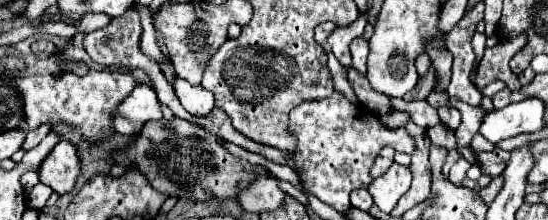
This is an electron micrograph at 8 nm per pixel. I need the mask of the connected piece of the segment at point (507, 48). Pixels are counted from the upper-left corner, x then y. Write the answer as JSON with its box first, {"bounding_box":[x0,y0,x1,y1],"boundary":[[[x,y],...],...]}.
{"bounding_box":[477,36,527,90],"boundary":[[[517,36],[513,40],[499,42],[493,48],[485,48],[485,56],[481,58],[481,64],[479,64],[477,88],[483,90],[489,82],[502,80],[510,90],[520,89],[521,84],[518,77],[509,68],[509,60],[515,52],[519,52],[525,46],[525,42],[527,42],[525,36]]]}

